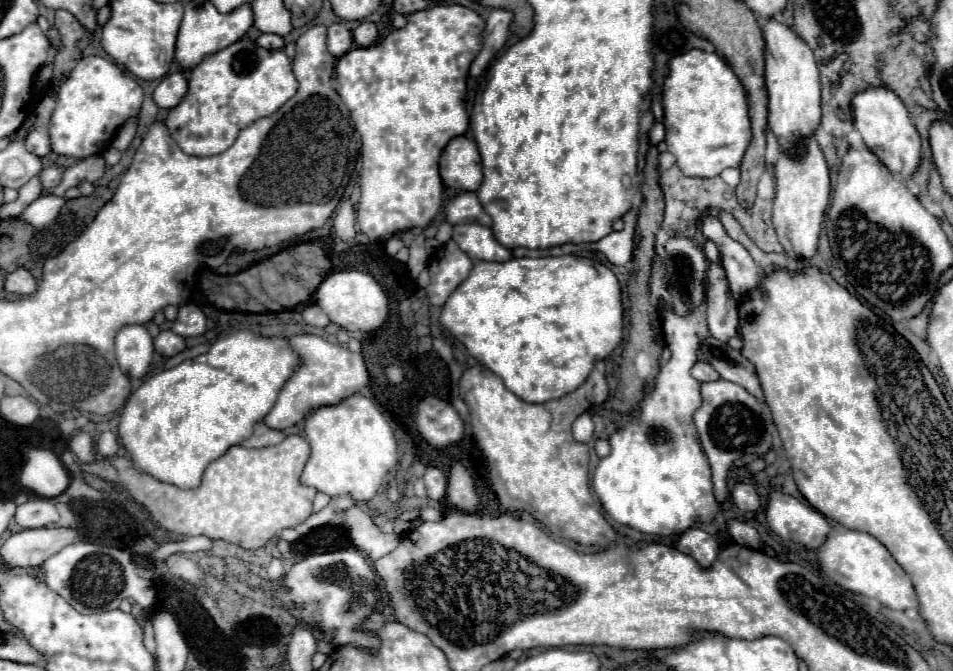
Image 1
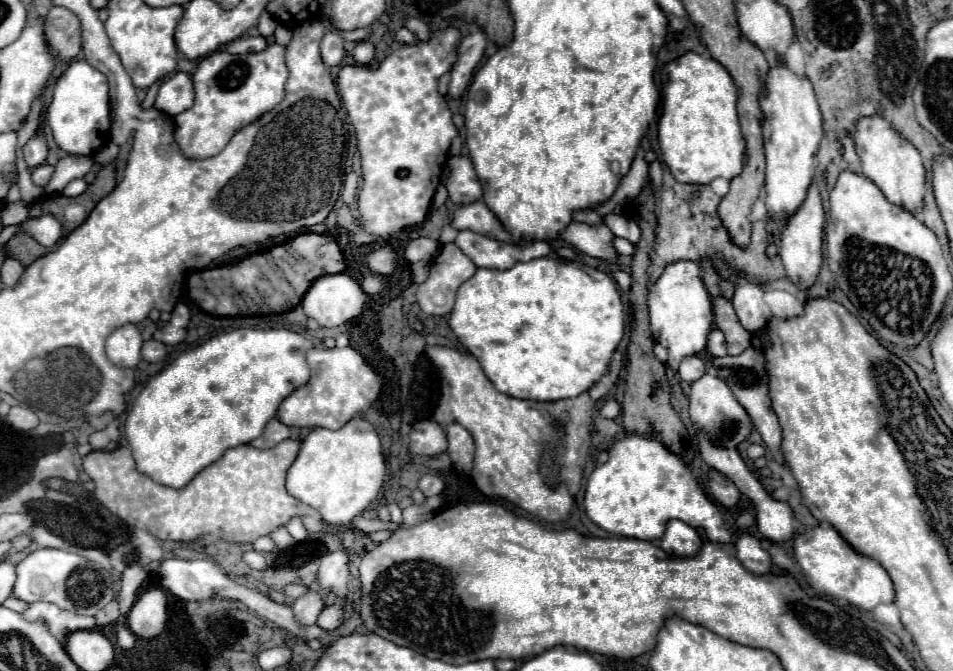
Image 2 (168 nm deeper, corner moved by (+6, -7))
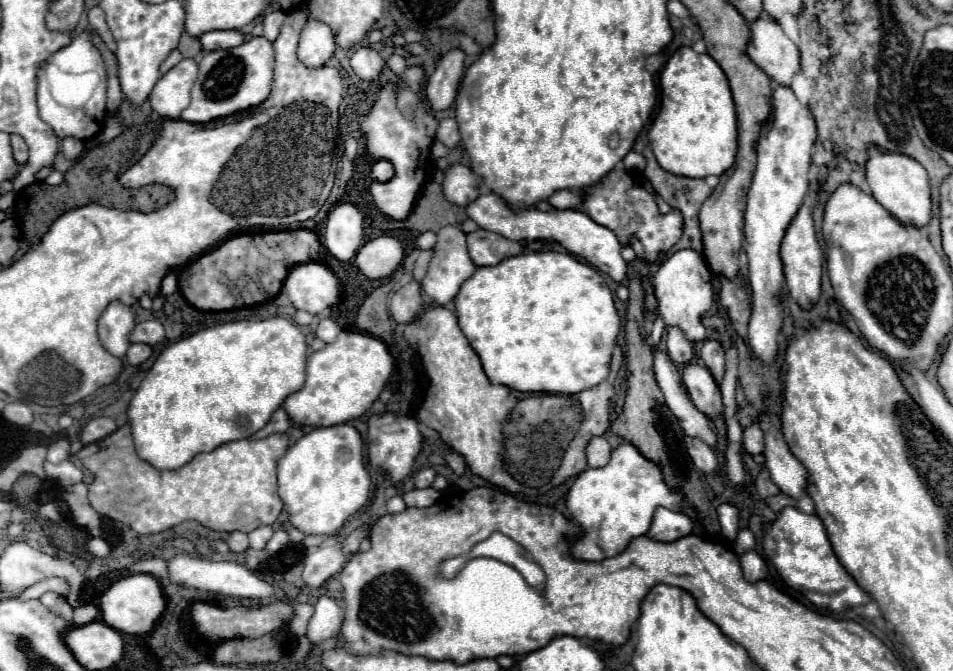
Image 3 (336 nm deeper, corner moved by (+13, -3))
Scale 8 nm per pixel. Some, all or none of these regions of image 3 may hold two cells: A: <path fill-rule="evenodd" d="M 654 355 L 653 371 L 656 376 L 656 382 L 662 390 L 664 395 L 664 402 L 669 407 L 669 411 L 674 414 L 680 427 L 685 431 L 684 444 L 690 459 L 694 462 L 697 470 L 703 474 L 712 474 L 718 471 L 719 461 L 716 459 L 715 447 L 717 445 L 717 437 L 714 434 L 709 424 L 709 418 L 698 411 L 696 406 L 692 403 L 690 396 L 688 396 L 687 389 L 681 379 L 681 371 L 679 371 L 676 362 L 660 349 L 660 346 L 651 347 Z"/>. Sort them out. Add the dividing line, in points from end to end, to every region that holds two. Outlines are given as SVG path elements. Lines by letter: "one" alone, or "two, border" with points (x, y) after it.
A: two, border (685, 434), (697, 436), (714, 448)

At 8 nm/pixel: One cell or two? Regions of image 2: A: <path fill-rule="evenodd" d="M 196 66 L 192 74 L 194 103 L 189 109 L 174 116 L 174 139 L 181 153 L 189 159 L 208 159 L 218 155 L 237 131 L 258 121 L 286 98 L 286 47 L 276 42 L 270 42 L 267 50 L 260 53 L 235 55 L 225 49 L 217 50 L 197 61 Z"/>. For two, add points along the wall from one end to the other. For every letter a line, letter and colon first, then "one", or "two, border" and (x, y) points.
A: one

